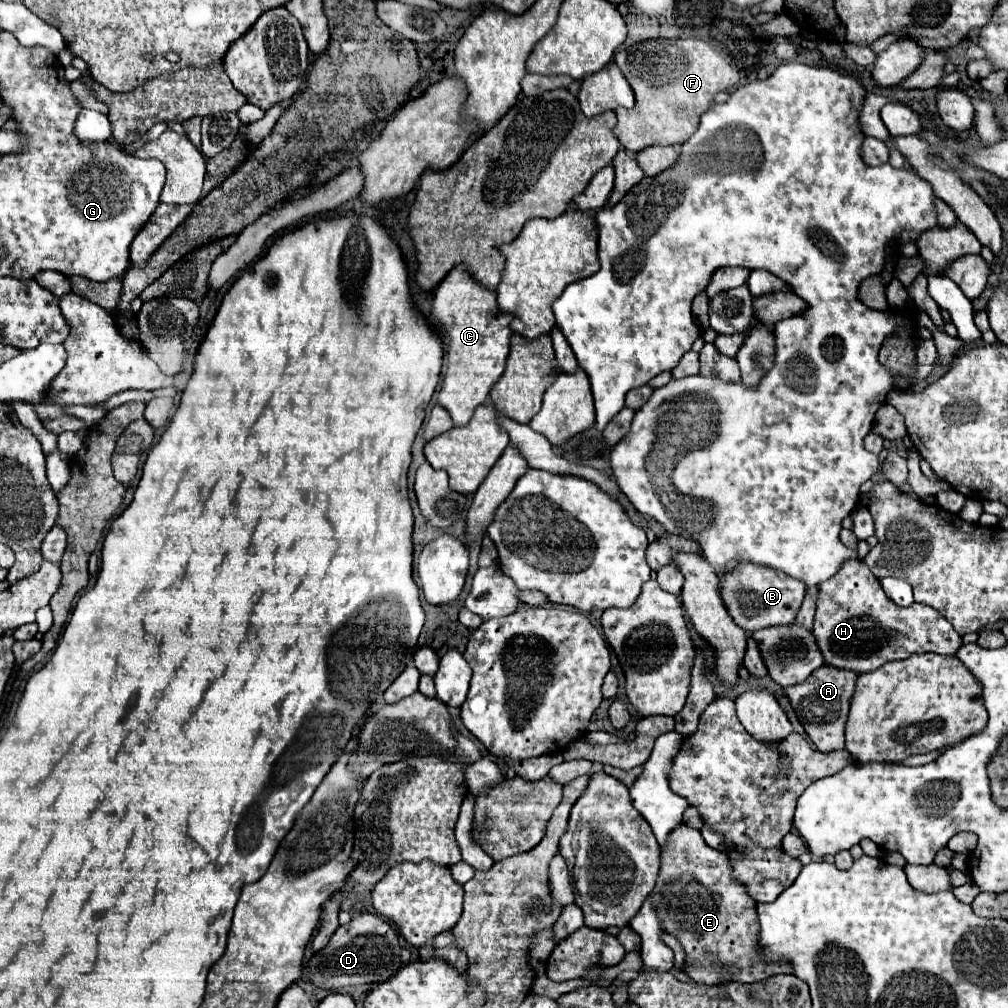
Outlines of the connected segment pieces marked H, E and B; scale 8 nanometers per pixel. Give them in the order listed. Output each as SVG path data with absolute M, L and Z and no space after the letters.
M852 559L844 563L844 567L820 585L818 607L814 615L814 629L818 647L824 655L826 665L852 669L856 673L868 673L882 667L888 661L906 659L914 653L938 653L938 655L956 655L962 647L962 637L954 631L954 627L932 607L922 603L912 603L908 607L896 605L892 599L886 597L880 581L872 575L872 571L860 559Z
M678 825L666 839L662 857L660 857L660 873L656 887L652 891L652 903L654 911L660 919L660 925L666 933L674 935L672 929L682 929L682 949L686 953L684 961L684 973L704 985L720 985L722 979L722 967L732 965L730 981L738 983L756 983L762 979L768 979L772 975L784 973L792 975L792 965L786 961L764 961L758 953L758 913L756 913L756 901L748 895L748 889L732 875L732 863L726 853L716 851L706 845L698 829L692 829L688 825Z
M742 563L740 567L724 571L718 587L726 611L730 613L734 623L748 633L770 625L792 623L806 595L806 585L802 581L786 575L784 571L756 563Z

